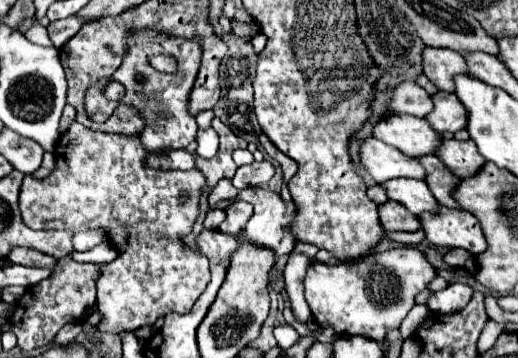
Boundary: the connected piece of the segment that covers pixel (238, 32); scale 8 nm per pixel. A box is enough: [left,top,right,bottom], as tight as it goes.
[232,18,260,38]

